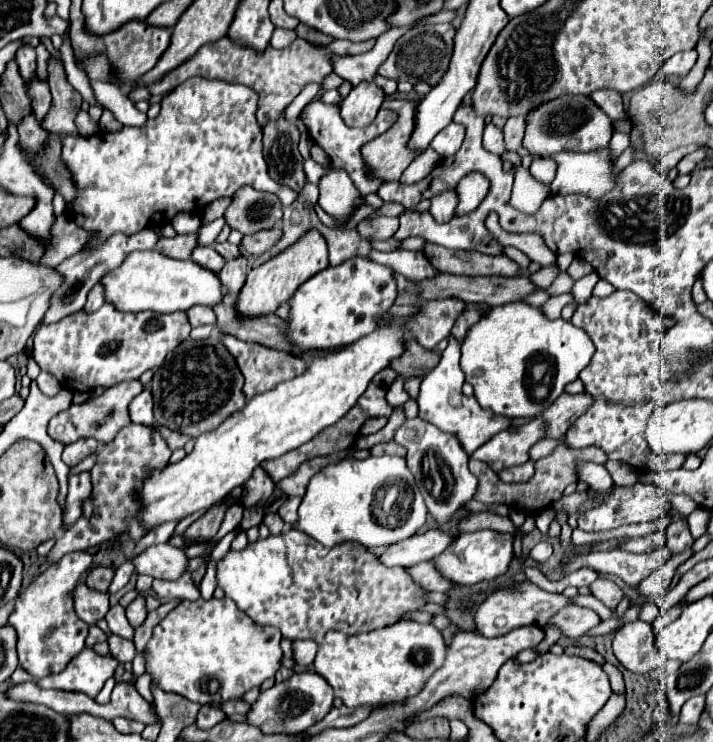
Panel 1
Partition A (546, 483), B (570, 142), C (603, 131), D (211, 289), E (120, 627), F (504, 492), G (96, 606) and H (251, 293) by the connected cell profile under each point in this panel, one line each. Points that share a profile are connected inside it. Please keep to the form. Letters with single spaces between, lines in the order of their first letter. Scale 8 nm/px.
A F
B C
D
E
G
H

